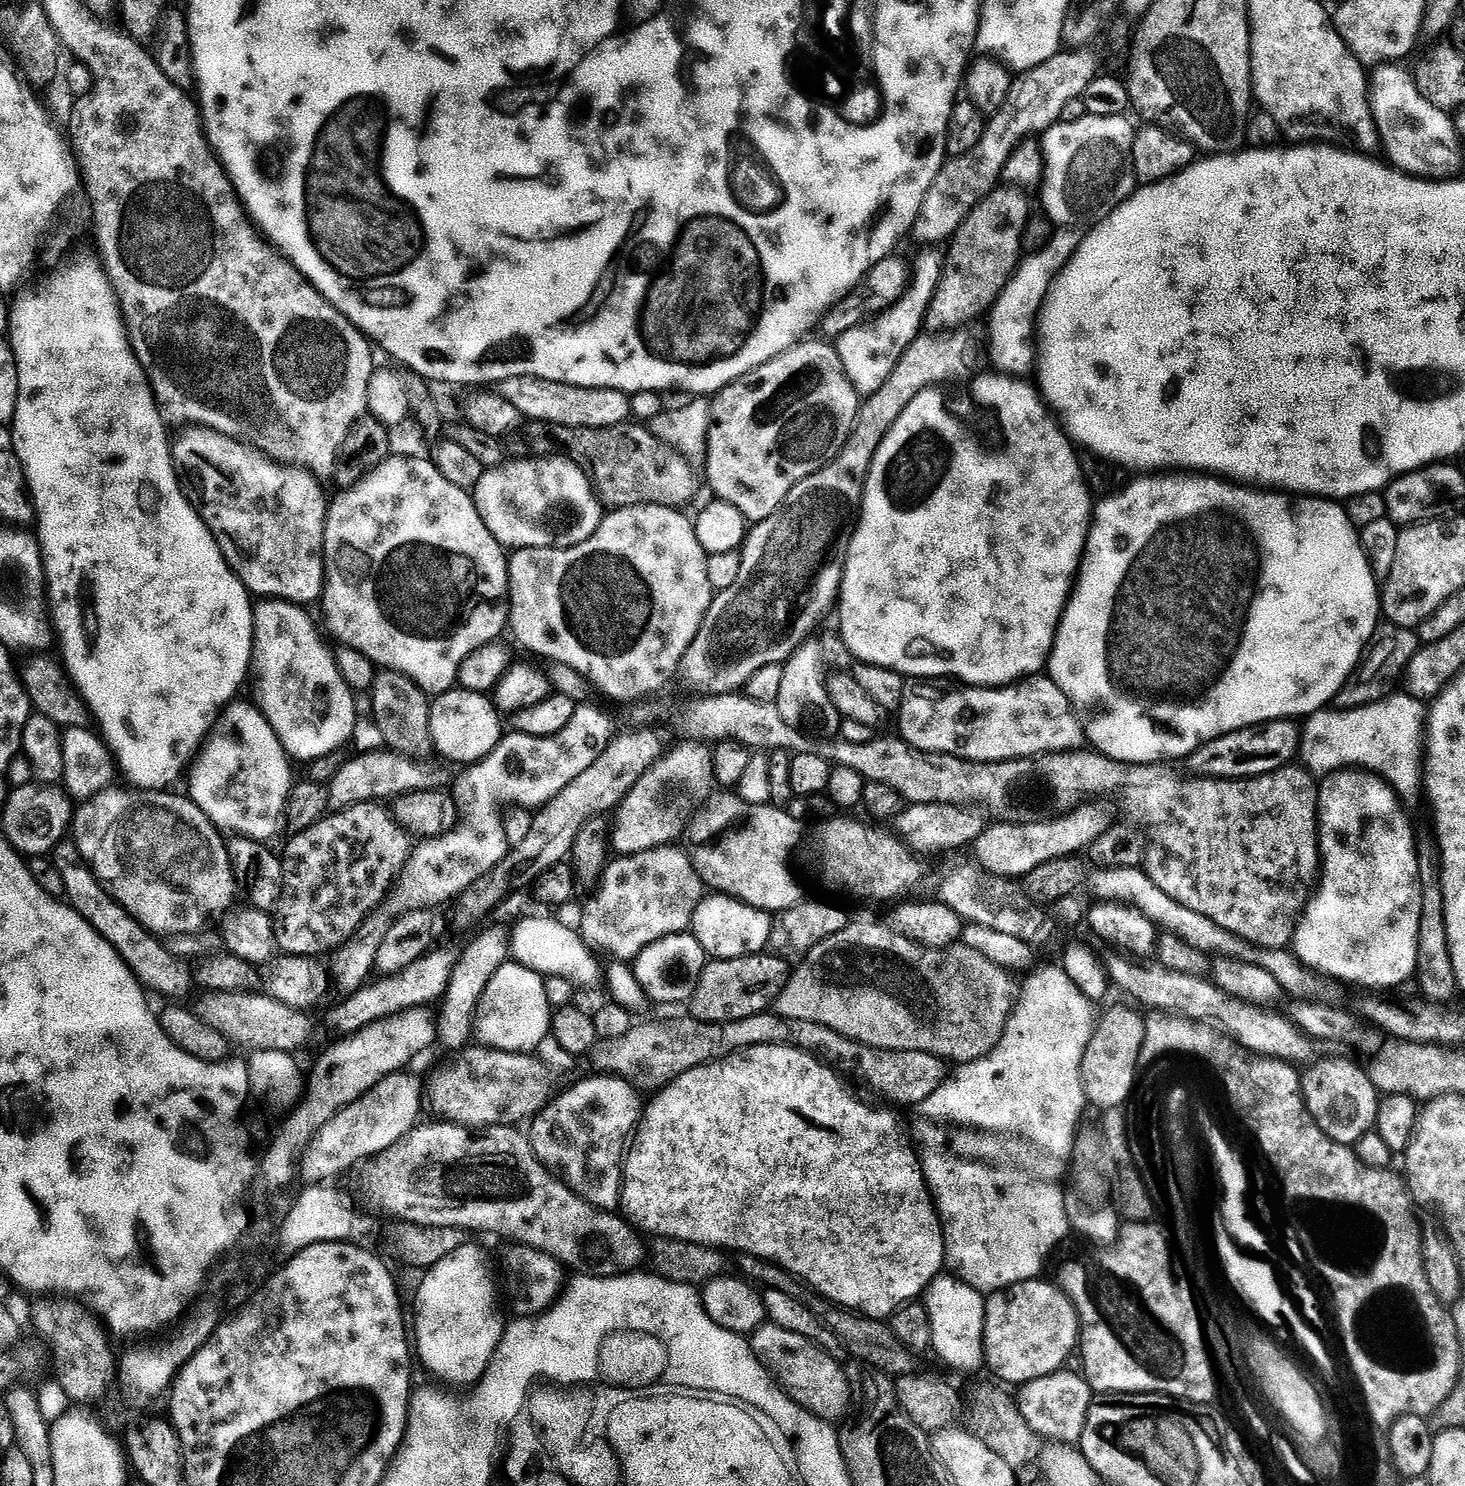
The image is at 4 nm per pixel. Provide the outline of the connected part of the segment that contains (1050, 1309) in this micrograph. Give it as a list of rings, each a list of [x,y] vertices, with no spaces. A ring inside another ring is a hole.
[[[1026,1278],[1022,1281],[1015,1281],[1014,1283],[1011,1283],[1008,1287],[1004,1286],[989,1291],[987,1293],[987,1296],[985,1297],[985,1304],[984,1304],[985,1363],[987,1364],[987,1367],[990,1366],[996,1372],[994,1373],[995,1377],[997,1379],[1000,1379],[1001,1381],[1006,1380],[1008,1382],[1014,1382],[1016,1384],[1020,1383],[1019,1385],[1026,1384],[1043,1373],[1043,1370],[1045,1369],[1043,1367],[1049,1362],[1050,1359],[1056,1360],[1060,1356],[1060,1352],[1057,1348],[1058,1346],[1057,1342],[1058,1342],[1058,1334],[1060,1332],[1060,1326],[1062,1324],[1061,1312],[1064,1312],[1067,1310],[1067,1308],[1070,1308],[1070,1302],[1065,1293],[1060,1292],[1060,1295],[1058,1295],[1057,1290],[1050,1283],[1038,1279],[1040,1278]]]

